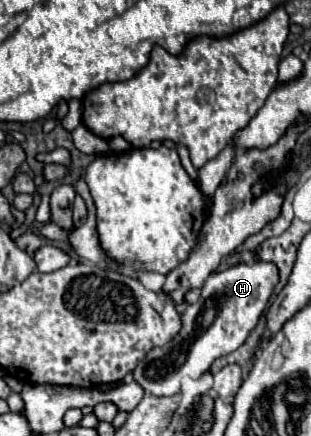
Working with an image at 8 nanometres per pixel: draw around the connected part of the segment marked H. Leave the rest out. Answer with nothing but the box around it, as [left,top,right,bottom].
[134,263,278,397]

